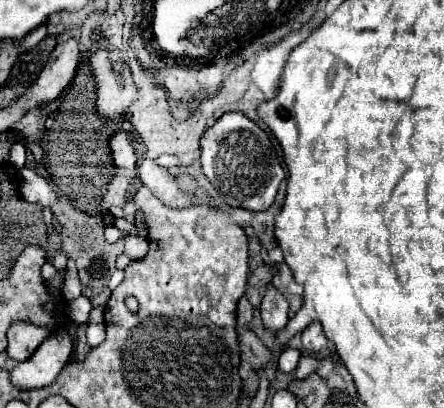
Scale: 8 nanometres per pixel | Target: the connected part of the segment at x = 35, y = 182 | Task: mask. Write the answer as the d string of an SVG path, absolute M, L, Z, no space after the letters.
M22 167L18 171L18 175L20 175L20 191L22 191L22 197L26 201L38 203L42 207L52 207L52 205L56 205L60 201L56 197L56 193L52 191L50 183L44 177L40 177L38 173Z

